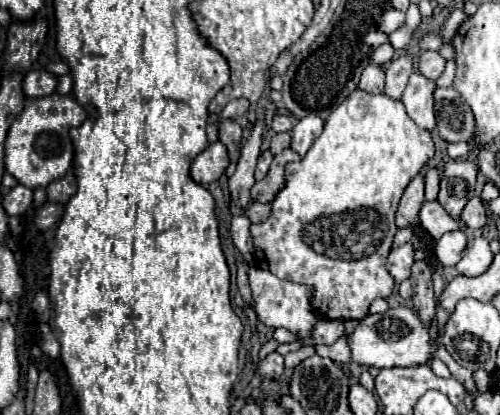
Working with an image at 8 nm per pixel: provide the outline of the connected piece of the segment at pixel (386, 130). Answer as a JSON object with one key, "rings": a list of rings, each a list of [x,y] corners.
{"rings":[[[362,89],[352,91],[332,109],[322,135],[304,159],[286,165],[286,185],[272,201],[272,215],[264,223],[252,225],[258,267],[272,271],[280,279],[312,285],[312,303],[322,319],[364,319],[374,299],[386,299],[392,293],[394,279],[384,263],[396,233],[394,213],[408,183],[432,157],[434,141],[430,131],[418,127],[406,115],[400,99],[384,93],[370,95]]]}

